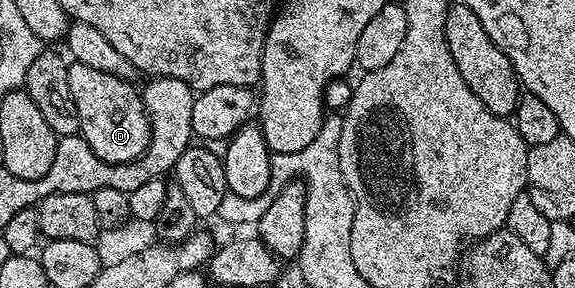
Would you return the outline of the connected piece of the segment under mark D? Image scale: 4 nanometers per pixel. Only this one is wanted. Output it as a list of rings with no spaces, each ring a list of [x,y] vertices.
[[[71,61],[68,65],[68,88],[72,88],[72,100],[76,100],[82,138],[92,148],[92,152],[96,152],[96,156],[100,156],[100,160],[108,164],[136,161],[149,147],[150,116],[146,114],[139,87],[134,87],[134,84],[115,74],[102,72],[100,68],[88,68],[88,64]]]

